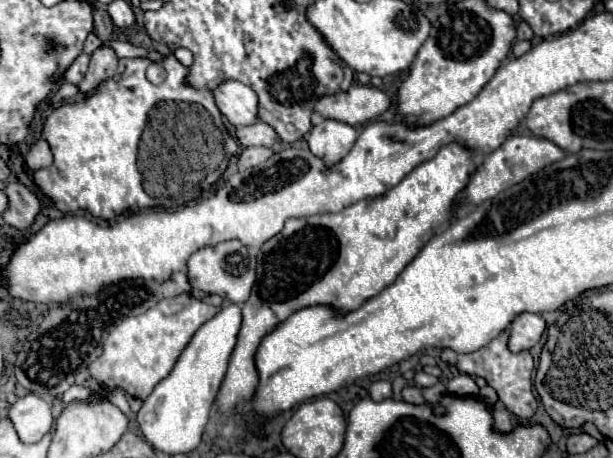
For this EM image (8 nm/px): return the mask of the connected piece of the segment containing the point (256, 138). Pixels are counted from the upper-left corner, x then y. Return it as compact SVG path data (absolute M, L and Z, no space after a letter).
M257 121L253 125L245 125L245 127L237 127L235 137L239 139L239 143L243 147L249 145L263 145L263 147L273 147L273 143L277 141L277 133L273 127L269 127L263 121Z

